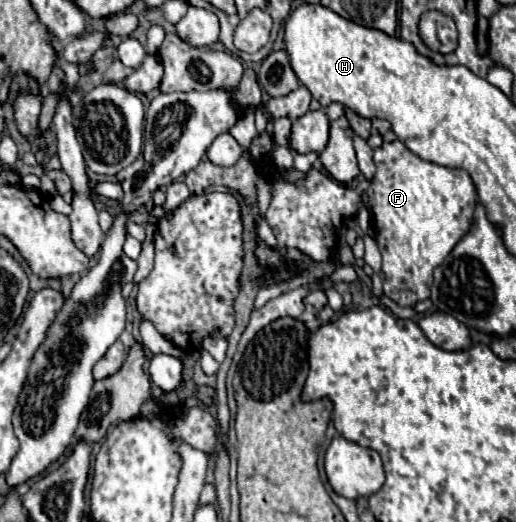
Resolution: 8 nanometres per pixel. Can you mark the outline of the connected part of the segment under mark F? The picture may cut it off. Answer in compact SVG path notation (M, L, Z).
M400 140L384 142L376 148L374 162L378 170L366 194L374 216L374 228L378 228L384 294L400 306L414 306L430 296L434 268L444 262L458 240L470 230L476 188L466 170L426 162L410 152Z

